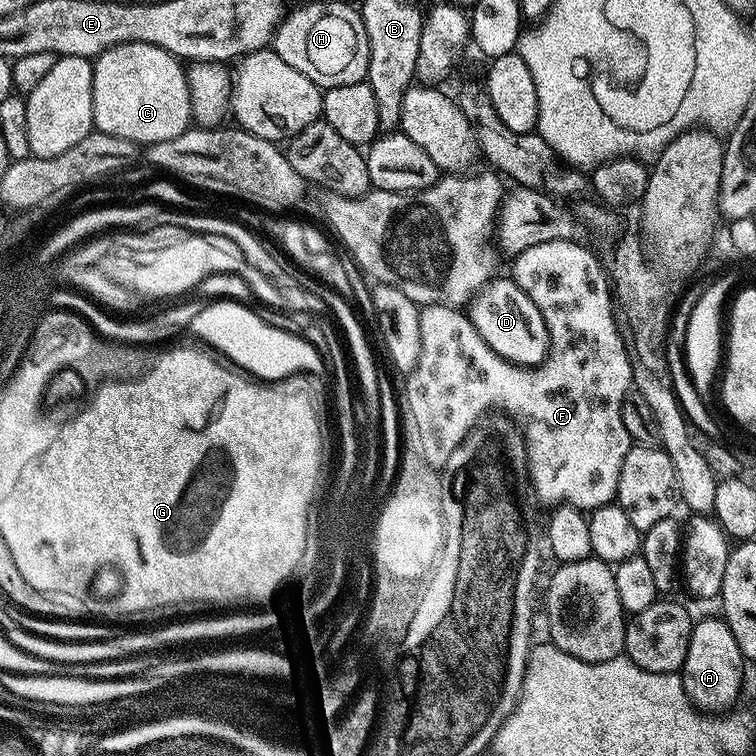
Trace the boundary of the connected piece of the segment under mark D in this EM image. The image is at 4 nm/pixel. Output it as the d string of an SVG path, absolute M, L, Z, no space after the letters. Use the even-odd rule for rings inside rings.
M489 279L471 297L466 308L466 315L471 320L474 330L503 360L512 364L531 366L539 364L548 353L548 331L542 314L526 293L516 285L515 280Z

